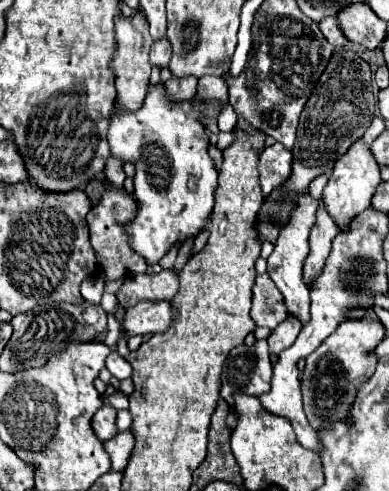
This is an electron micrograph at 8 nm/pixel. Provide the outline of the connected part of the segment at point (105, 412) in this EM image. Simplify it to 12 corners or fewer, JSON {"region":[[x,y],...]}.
{"region":[[102,405],[92,419],[100,441],[118,435],[116,409]]}

